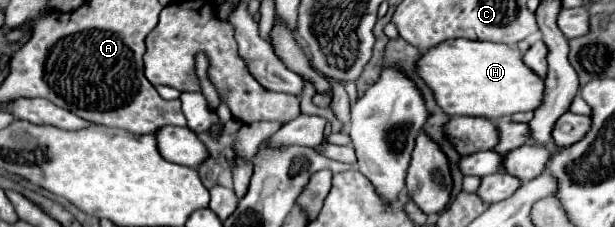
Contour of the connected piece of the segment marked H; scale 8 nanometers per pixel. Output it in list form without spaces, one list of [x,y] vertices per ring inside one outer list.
[[[447,40],[439,46],[433,46],[415,64],[417,76],[431,88],[437,106],[447,116],[481,116],[481,118],[497,119],[511,116],[517,112],[535,110],[543,98],[543,80],[535,76],[521,60],[519,50],[511,50],[505,44],[493,42],[477,42],[477,40]]]

